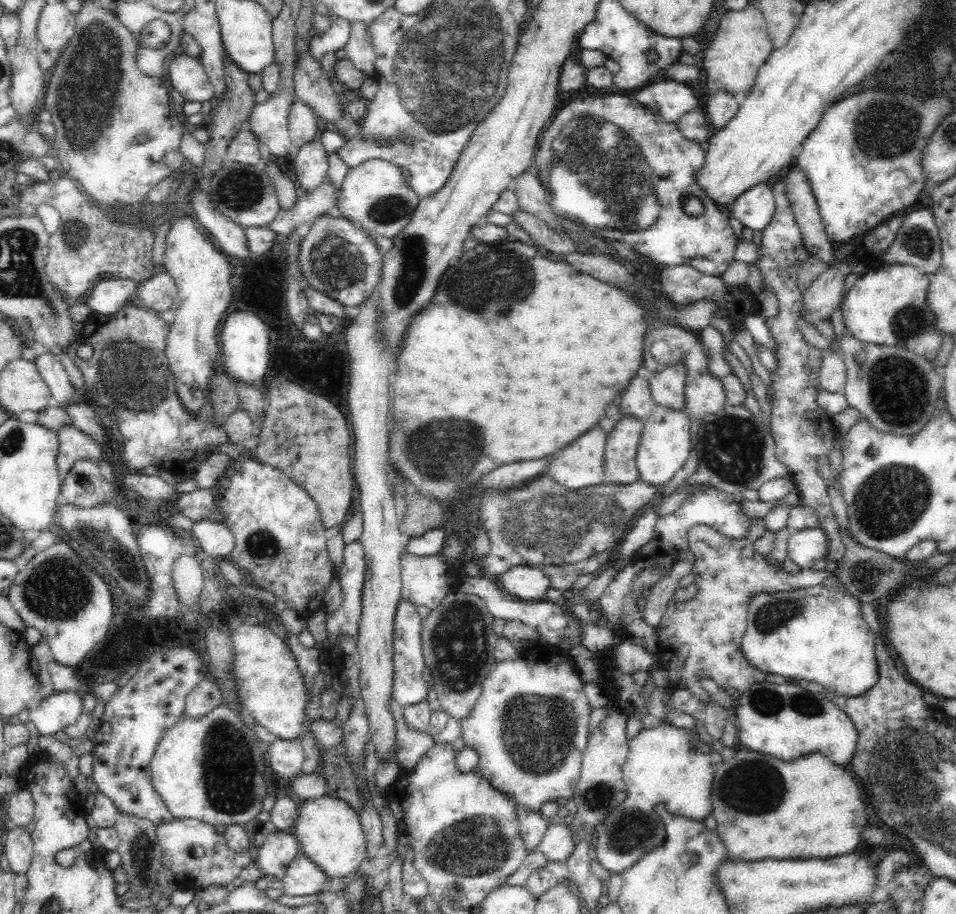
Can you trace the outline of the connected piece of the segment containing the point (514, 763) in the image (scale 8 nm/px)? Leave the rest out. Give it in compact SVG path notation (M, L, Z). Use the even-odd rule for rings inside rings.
M537 643L524 654L525 658L494 661L476 706L460 721L465 746L478 751L477 770L498 790L510 794L517 804L538 813L544 802L562 804L573 798L589 737L590 714L594 711L584 693L585 682L576 674L569 655L562 651L558 658L550 658L551 653L549 644Z

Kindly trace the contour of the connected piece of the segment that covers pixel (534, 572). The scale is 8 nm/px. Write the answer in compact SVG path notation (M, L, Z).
M514 566L499 578L508 595L524 601L543 601L551 588L549 577L536 567Z

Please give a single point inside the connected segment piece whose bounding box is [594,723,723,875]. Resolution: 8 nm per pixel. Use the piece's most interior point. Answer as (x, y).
(661, 766)

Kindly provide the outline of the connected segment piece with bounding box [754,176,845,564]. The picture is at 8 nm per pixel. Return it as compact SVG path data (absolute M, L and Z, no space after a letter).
M779 176L769 183L775 198L775 214L772 221L765 226L762 232L761 244L757 248L758 258L756 258L756 265L763 277L764 288L771 288L771 291L776 295L779 305L778 314L774 318L765 319L770 333L772 333L773 338L773 350L775 352L776 363L778 363L778 370L773 372L770 370L770 375L772 375L772 386L770 386L770 391L772 391L772 397L774 400L770 400L771 405L771 435L775 440L775 451L776 457L786 465L788 469L788 476L794 482L794 486L799 489L800 494L800 504L813 508L817 512L817 517L819 520L819 527L823 528L828 535L828 552L824 556L824 559L828 562L830 560L838 564L845 558L845 546L842 542L841 536L843 529L838 525L836 517L834 516L834 511L830 506L830 499L828 498L828 483L817 473L815 466L817 465L817 460L820 457L829 456L829 450L832 450L834 445L840 445L841 440L844 435L841 435L834 423L832 423L832 417L823 408L818 406L816 402L816 393L820 389L817 378L819 375L819 370L821 367L822 352L808 344L804 337L800 334L798 327L796 326L797 318L802 310L802 294L803 292L799 289L797 285L798 270L799 266L811 255L806 250L803 236L796 223L796 217L792 213L792 207L790 207L790 201L787 197L787 190L783 181L783 177Z

